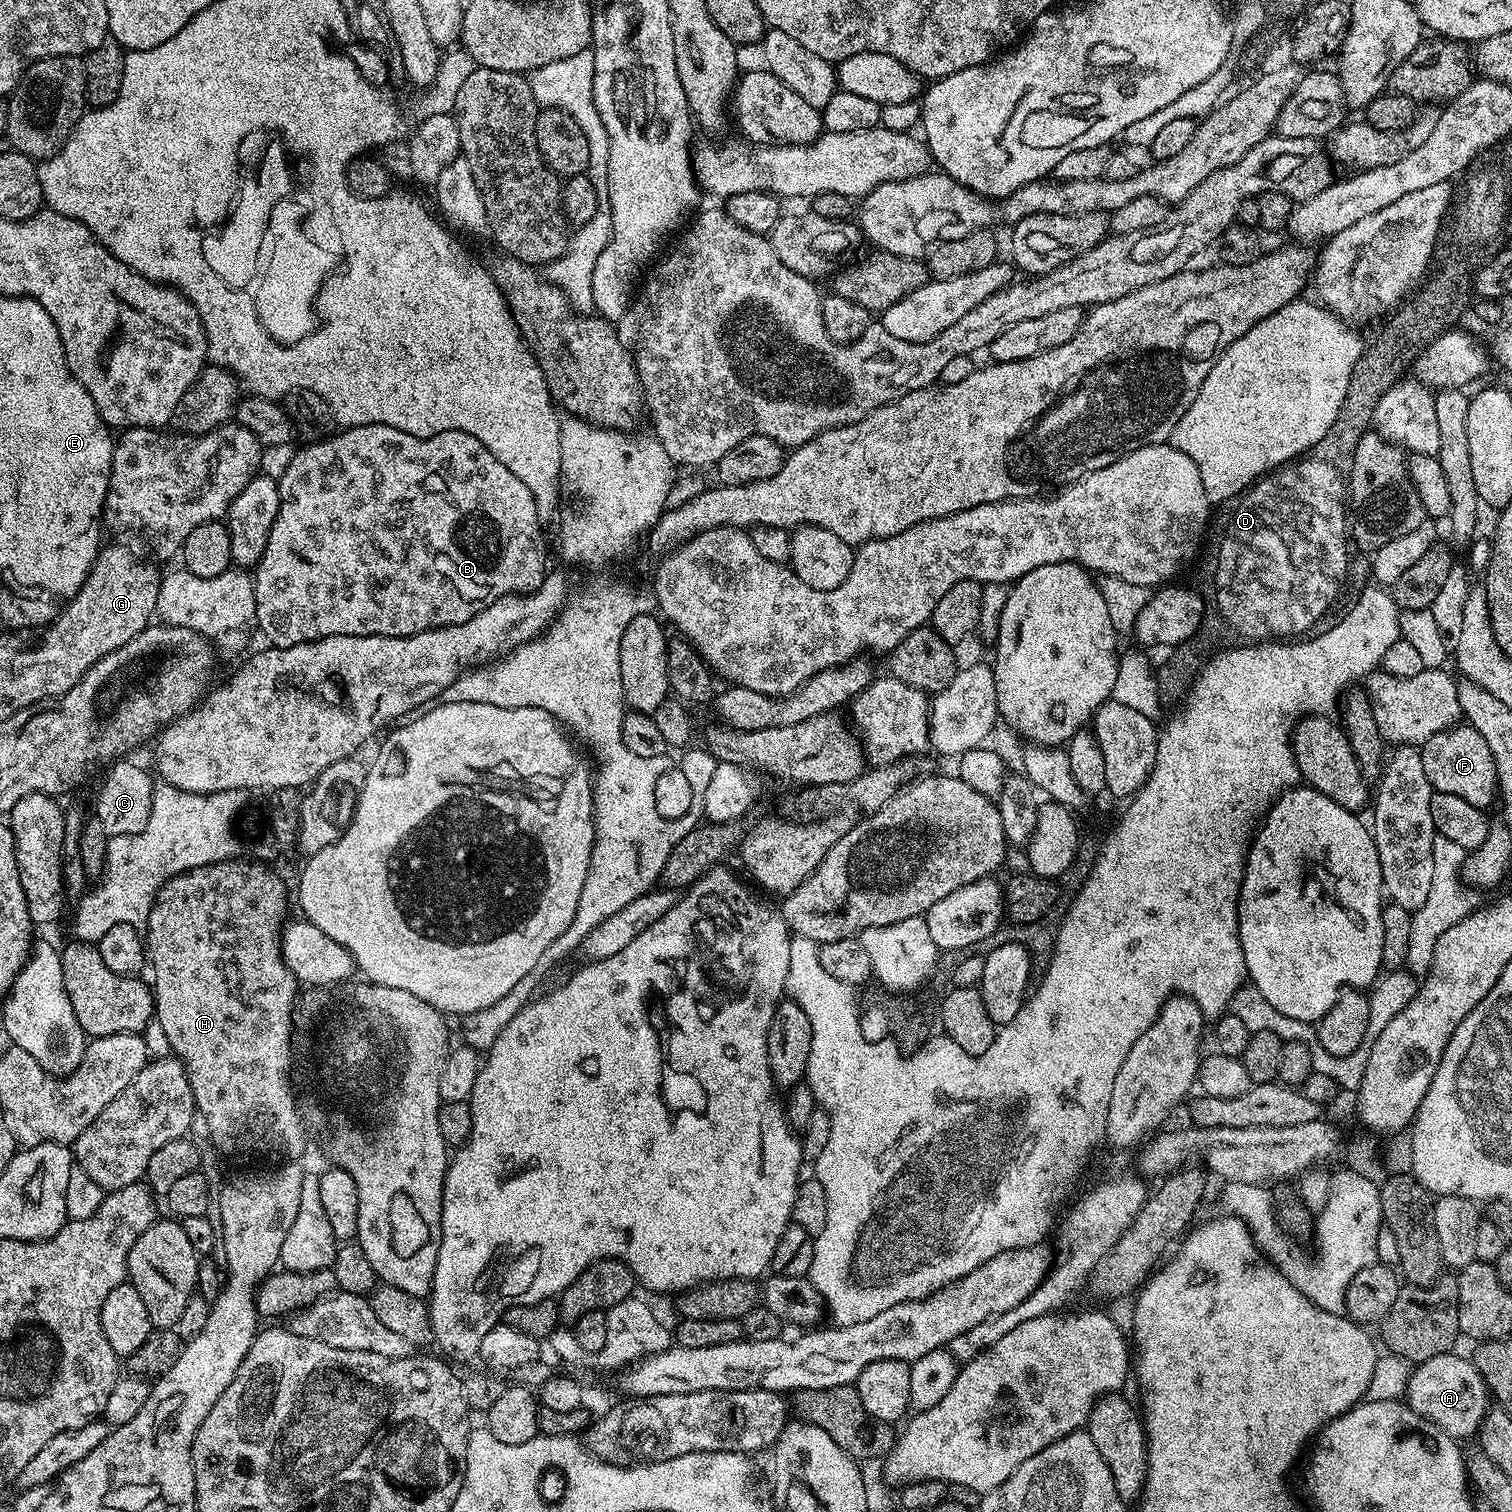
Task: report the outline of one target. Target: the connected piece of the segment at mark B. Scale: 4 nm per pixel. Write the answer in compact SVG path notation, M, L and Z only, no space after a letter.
M381 424L345 427L340 431L327 438L305 443L305 448L293 454L284 473L278 476L278 518L274 518L274 526L270 526L266 550L254 569L254 580L300 580L300 594L298 598L292 598L290 616L272 616L272 612L256 610L255 623L260 624L271 647L298 646L331 636L413 636L431 628L464 624L474 618L474 614L486 610L486 606L498 602L498 598L519 596L540 587L550 565L548 548L544 545L546 528L538 518L534 494L530 486L524 485L515 474L510 474L510 470L506 470L506 466L502 466L502 462L498 462L498 458L494 458L494 454L490 454L482 442L478 442L478 438L462 430L446 430L437 436L418 438L402 430L394 430L394 426Z

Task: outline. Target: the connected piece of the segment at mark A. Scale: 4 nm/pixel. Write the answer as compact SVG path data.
M1450 1351L1419 1361L1408 1378L1406 1402L1446 1434L1454 1438L1475 1437L1480 1431L1480 1423L1490 1411L1490 1393L1475 1363L1469 1357L1467 1360L1464 1356L1456 1355L1455 1351Z

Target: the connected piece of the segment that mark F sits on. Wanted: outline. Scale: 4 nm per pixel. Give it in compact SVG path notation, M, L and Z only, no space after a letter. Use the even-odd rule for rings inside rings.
M1461 722L1445 732L1434 734L1419 749L1422 765L1433 789L1442 794L1454 794L1470 802L1470 806L1478 806L1485 810L1491 809L1492 795L1498 792L1496 782L1496 763L1494 754L1490 754L1490 746L1486 746L1486 738L1478 734L1466 722Z

